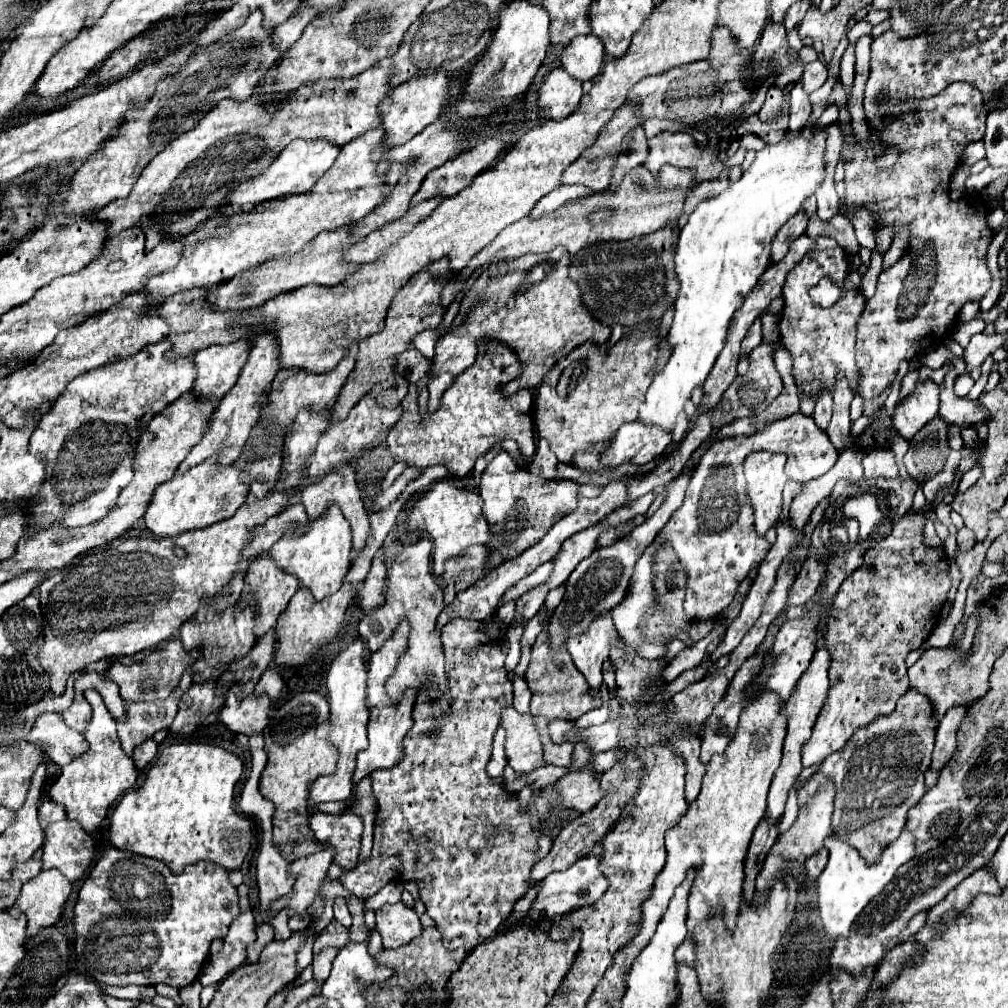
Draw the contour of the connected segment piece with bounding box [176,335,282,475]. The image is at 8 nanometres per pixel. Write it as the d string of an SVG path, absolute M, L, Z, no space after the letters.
M262 335L262 339L258 339L258 343L254 343L254 349L250 353L248 363L244 365L238 383L220 399L212 421L208 425L208 433L202 437L202 441L192 447L190 455L180 463L178 467L178 475L184 475L190 467L200 465L202 461L218 455L218 463L222 463L224 467L230 463L236 463L238 457L242 455L244 443L250 435L250 429L258 423L258 399L262 399L262 391L272 391L272 381L276 377L276 373L282 367L278 367L278 343L274 343L274 335Z

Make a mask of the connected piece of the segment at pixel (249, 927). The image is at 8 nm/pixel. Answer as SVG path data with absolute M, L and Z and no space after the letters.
M246 911L230 925L228 935L224 937L224 947L206 961L198 981L204 987L220 983L226 975L230 975L230 971L246 963L246 947L254 943L254 939L256 939L256 919L252 911Z

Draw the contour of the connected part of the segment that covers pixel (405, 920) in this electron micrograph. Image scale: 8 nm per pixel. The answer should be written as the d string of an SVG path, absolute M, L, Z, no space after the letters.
M402 903L384 905L376 911L376 931L382 935L384 949L398 949L422 933L420 917Z

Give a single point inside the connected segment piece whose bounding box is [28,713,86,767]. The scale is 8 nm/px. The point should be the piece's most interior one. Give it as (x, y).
(66, 744)

